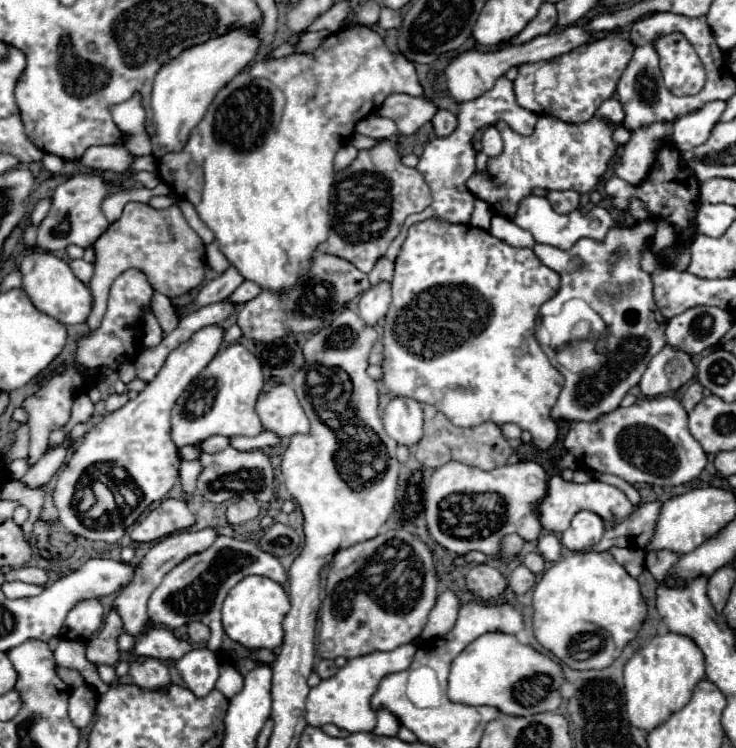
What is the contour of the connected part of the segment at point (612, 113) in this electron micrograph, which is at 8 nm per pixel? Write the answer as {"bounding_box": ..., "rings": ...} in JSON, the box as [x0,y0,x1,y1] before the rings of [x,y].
{"bounding_box":[595,97,625,125],"rings":[[[615,97],[607,99],[605,103],[601,103],[601,107],[597,109],[595,115],[597,115],[599,119],[611,123],[611,125],[619,125],[619,123],[623,123],[623,119],[625,119],[623,105],[621,105],[621,101],[617,101]]]}

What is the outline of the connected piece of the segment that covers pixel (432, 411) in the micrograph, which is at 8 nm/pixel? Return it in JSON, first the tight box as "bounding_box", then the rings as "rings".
{"bounding_box":[415,405,513,469],"rings":[[[423,405],[425,411],[425,433],[421,437],[421,441],[415,445],[415,457],[421,465],[425,467],[441,467],[447,461],[461,461],[465,465],[471,467],[479,467],[479,469],[495,469],[507,463],[507,459],[511,457],[513,449],[509,445],[509,441],[503,437],[501,429],[495,423],[481,423],[477,427],[469,427],[469,429],[461,429],[455,427],[441,411],[437,411],[433,405]]]}

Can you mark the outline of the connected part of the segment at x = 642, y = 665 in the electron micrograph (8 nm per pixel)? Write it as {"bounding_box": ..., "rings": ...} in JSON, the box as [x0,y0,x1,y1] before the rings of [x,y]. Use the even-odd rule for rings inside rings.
{"bounding_box":[625,633,705,731],"rings":[[[663,633],[655,635],[647,645],[643,645],[625,665],[625,693],[627,693],[627,715],[629,721],[645,731],[655,729],[659,723],[663,723],[671,713],[685,707],[691,699],[693,687],[697,681],[705,677],[705,657],[697,645],[693,645],[691,637],[681,637],[679,633]]]}

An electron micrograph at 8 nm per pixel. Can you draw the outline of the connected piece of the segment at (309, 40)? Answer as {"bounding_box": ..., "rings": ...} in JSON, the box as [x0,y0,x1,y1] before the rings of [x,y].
{"bounding_box":[297,31,329,53],"rings":[[[317,31],[317,33],[305,33],[301,39],[299,39],[299,45],[297,45],[297,51],[299,53],[311,53],[315,51],[323,39],[329,35],[329,31]]]}

